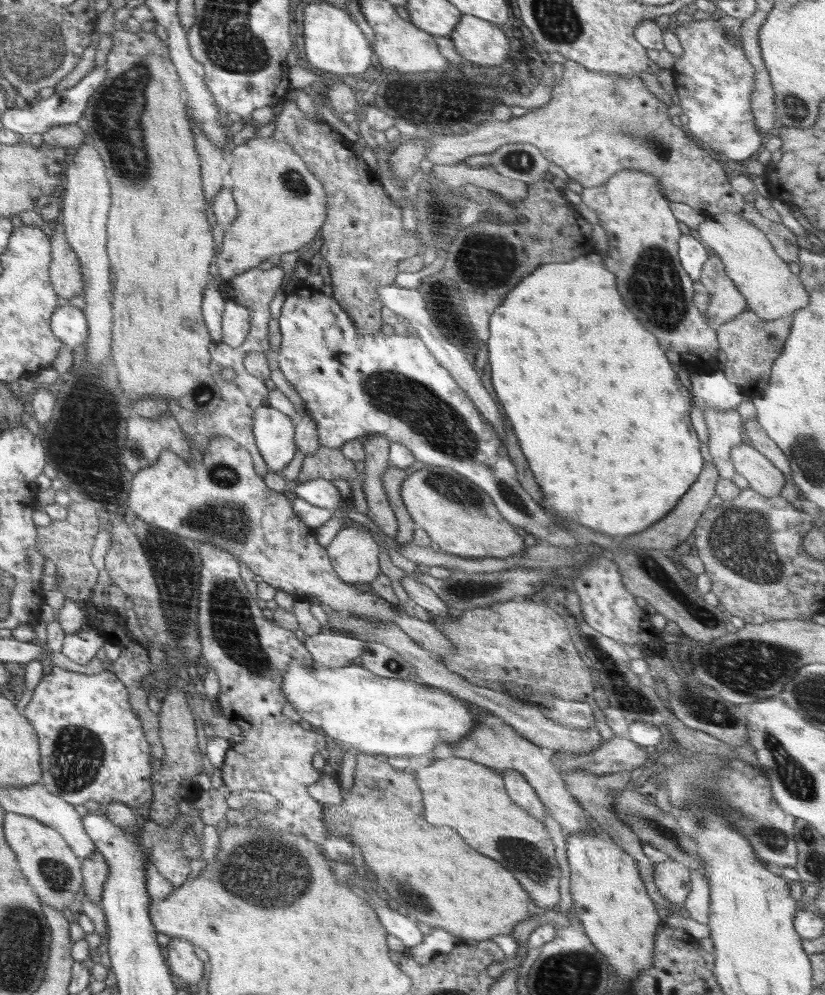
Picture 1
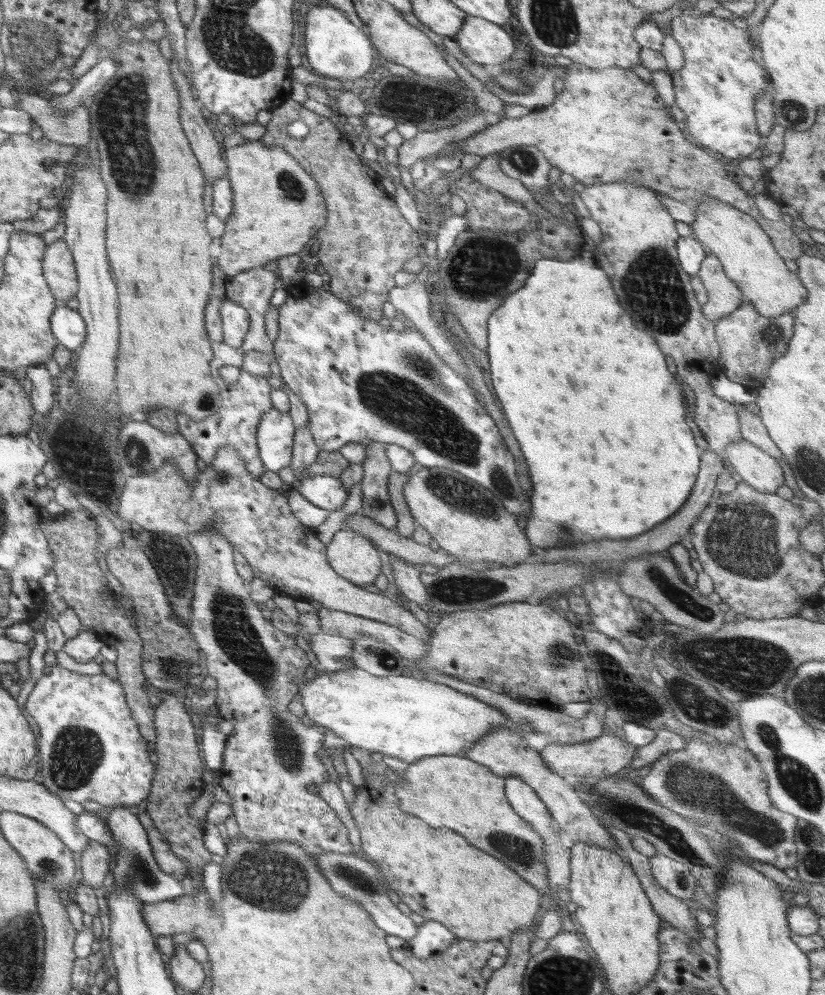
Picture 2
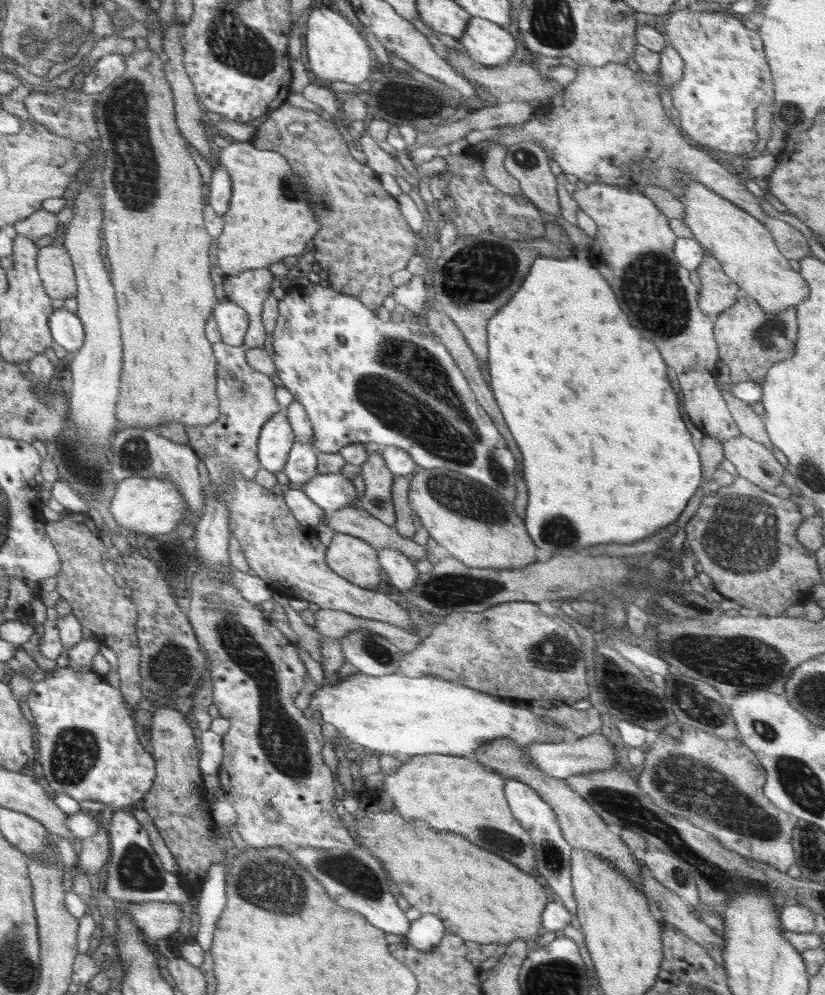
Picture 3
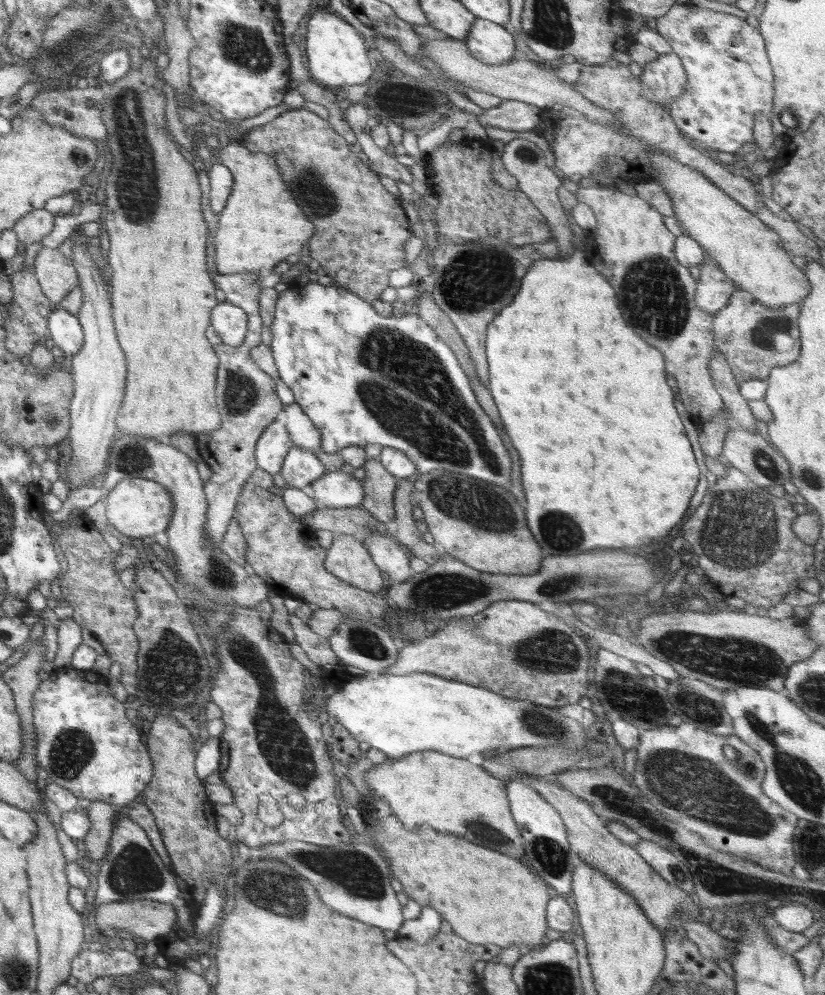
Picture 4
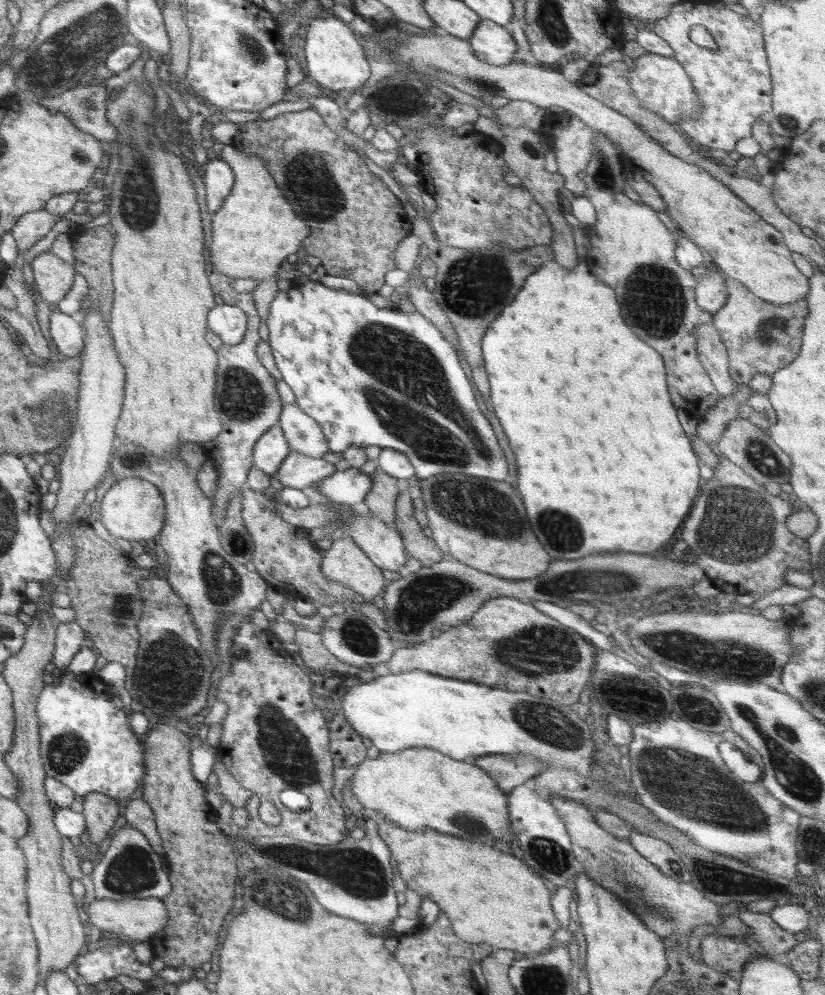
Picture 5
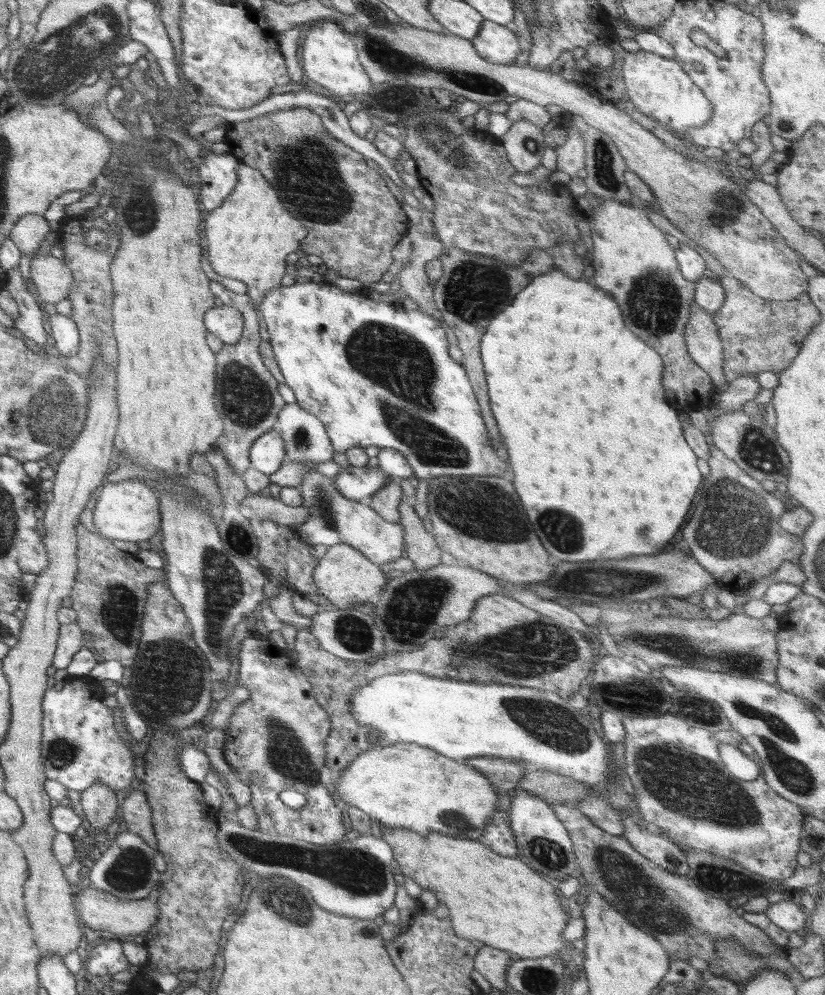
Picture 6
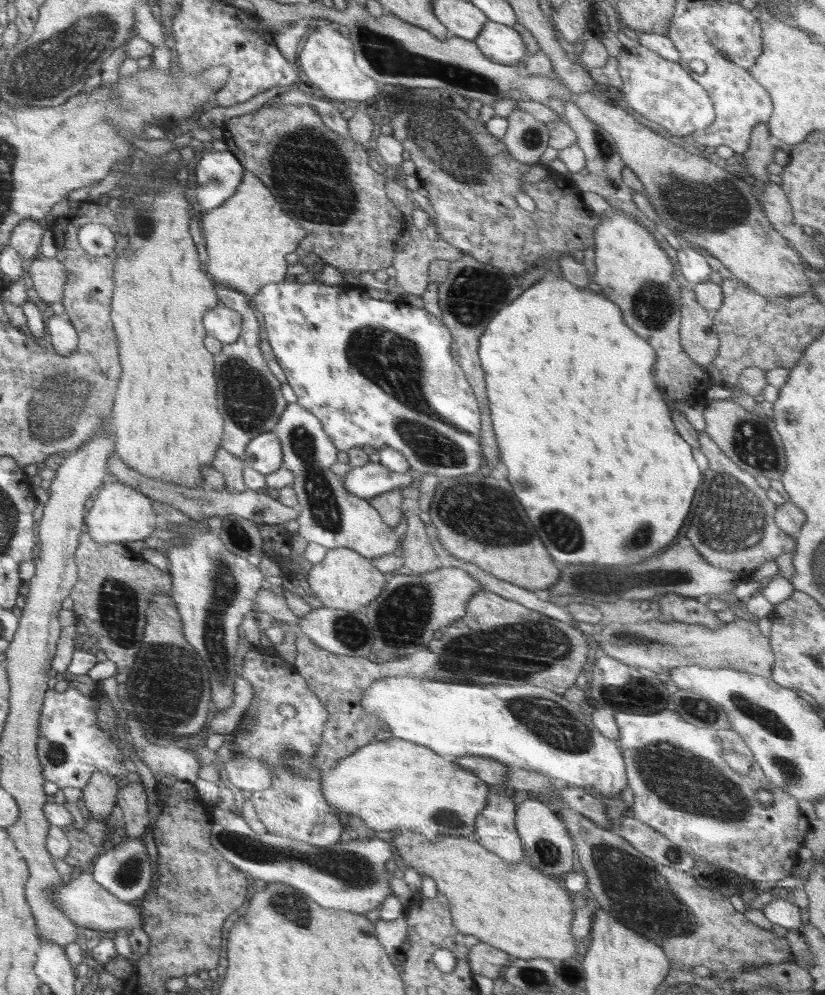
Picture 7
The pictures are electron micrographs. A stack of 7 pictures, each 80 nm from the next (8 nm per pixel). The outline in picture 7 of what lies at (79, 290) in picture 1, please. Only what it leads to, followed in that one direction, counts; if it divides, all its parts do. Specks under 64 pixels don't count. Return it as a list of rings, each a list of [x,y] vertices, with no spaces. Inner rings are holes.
[[[39,255],[26,264],[26,273],[30,275],[38,296],[46,304],[63,301],[66,293],[67,270],[56,258]]]

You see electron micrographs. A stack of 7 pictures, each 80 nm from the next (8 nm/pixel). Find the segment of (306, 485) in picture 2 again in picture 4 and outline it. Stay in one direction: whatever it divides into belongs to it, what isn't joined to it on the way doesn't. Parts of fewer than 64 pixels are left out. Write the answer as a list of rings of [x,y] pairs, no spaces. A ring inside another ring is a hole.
[[[341,470],[326,472],[309,485],[314,498],[322,502],[323,506],[354,507],[361,503],[364,496],[360,481]]]

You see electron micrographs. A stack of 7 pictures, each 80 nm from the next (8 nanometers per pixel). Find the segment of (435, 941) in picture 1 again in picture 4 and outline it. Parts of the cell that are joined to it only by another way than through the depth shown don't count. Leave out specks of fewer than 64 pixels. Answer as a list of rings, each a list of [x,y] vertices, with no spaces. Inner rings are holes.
[[[431,906],[420,911],[420,916],[414,920],[405,920],[398,930],[399,938],[410,938],[419,945],[430,942],[437,935],[441,925],[441,916]]]

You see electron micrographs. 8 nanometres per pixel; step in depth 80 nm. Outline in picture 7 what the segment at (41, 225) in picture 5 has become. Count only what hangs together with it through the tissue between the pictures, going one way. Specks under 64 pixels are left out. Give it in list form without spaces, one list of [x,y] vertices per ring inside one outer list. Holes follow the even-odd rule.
[[[24,220],[22,224],[16,226],[12,233],[9,246],[16,250],[20,258],[31,261],[40,255],[40,246],[45,229],[38,220]]]

